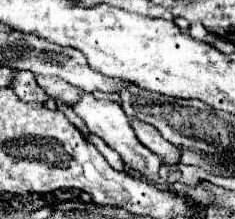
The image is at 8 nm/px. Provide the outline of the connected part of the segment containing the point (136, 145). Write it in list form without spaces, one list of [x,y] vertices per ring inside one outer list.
[[[82,94],[80,100],[78,100],[76,104],[72,104],[72,110],[86,122],[88,130],[90,130],[92,134],[100,136],[112,150],[116,150],[128,166],[140,170],[140,172],[142,172],[144,176],[148,176],[148,178],[158,180],[158,182],[160,182],[158,188],[170,190],[170,188],[166,186],[166,182],[162,182],[162,180],[158,178],[158,170],[160,170],[160,166],[162,166],[162,160],[160,160],[154,152],[146,150],[146,148],[138,142],[138,138],[134,136],[134,130],[130,128],[130,118],[122,112],[122,108],[120,108],[118,104],[108,102],[108,100],[106,100],[106,102],[104,102],[104,100],[96,100],[92,94]]]

